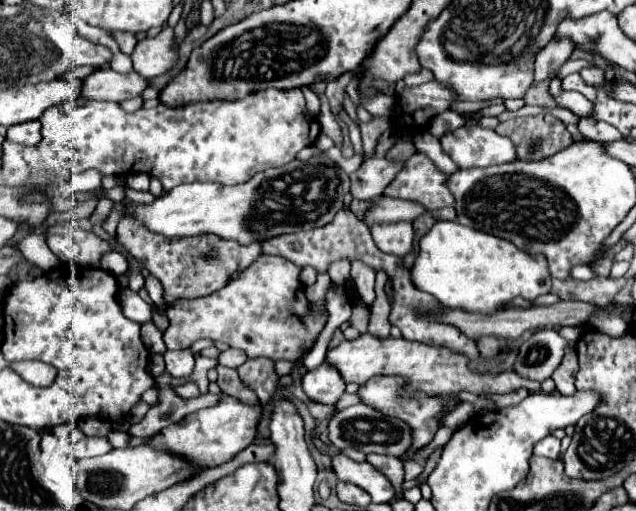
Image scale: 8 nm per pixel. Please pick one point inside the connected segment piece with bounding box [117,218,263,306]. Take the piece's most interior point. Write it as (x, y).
(188, 268)

